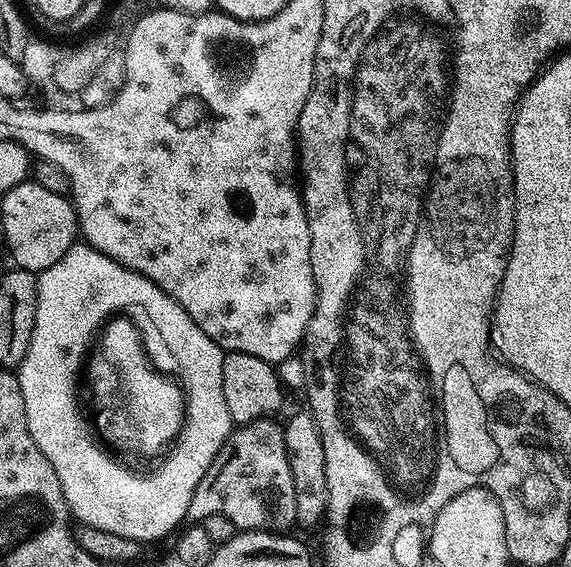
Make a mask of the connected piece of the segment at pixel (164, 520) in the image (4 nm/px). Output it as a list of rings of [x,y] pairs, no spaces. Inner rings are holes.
[[[86,242],[72,244],[61,258],[57,258],[57,262],[53,262],[53,266],[38,273],[38,278],[37,318],[33,326],[33,338],[17,369],[19,393],[25,402],[29,434],[33,442],[37,442],[37,450],[41,450],[41,454],[49,458],[53,470],[57,470],[57,478],[67,499],[70,515],[74,519],[76,516],[79,524],[97,526],[97,530],[109,530],[109,534],[117,534],[121,538],[148,542],[147,540],[159,540],[162,536],[170,537],[186,521],[189,498],[193,498],[197,482],[205,478],[209,466],[213,466],[213,458],[217,458],[217,450],[221,450],[233,431],[233,421],[223,389],[224,349],[219,347],[216,340],[209,338],[209,334],[205,334],[205,330],[201,330],[201,326],[197,326],[197,322],[193,322],[193,318],[189,318],[189,314],[185,314],[183,307],[173,302],[169,294],[149,282],[149,278],[122,268],[116,260],[101,254]],[[95,308],[99,308],[100,314],[108,315],[107,317],[112,315],[111,308],[120,308],[123,311],[120,313],[125,314],[126,319],[138,330],[148,361],[159,370],[175,368],[174,379],[185,397],[183,426],[173,441],[173,447],[166,453],[167,461],[152,476],[138,476],[137,473],[122,468],[110,451],[102,452],[95,445],[96,437],[92,429],[87,429],[79,421],[79,400],[75,397],[75,387],[79,384],[79,367],[83,364],[91,331],[95,328]]]

